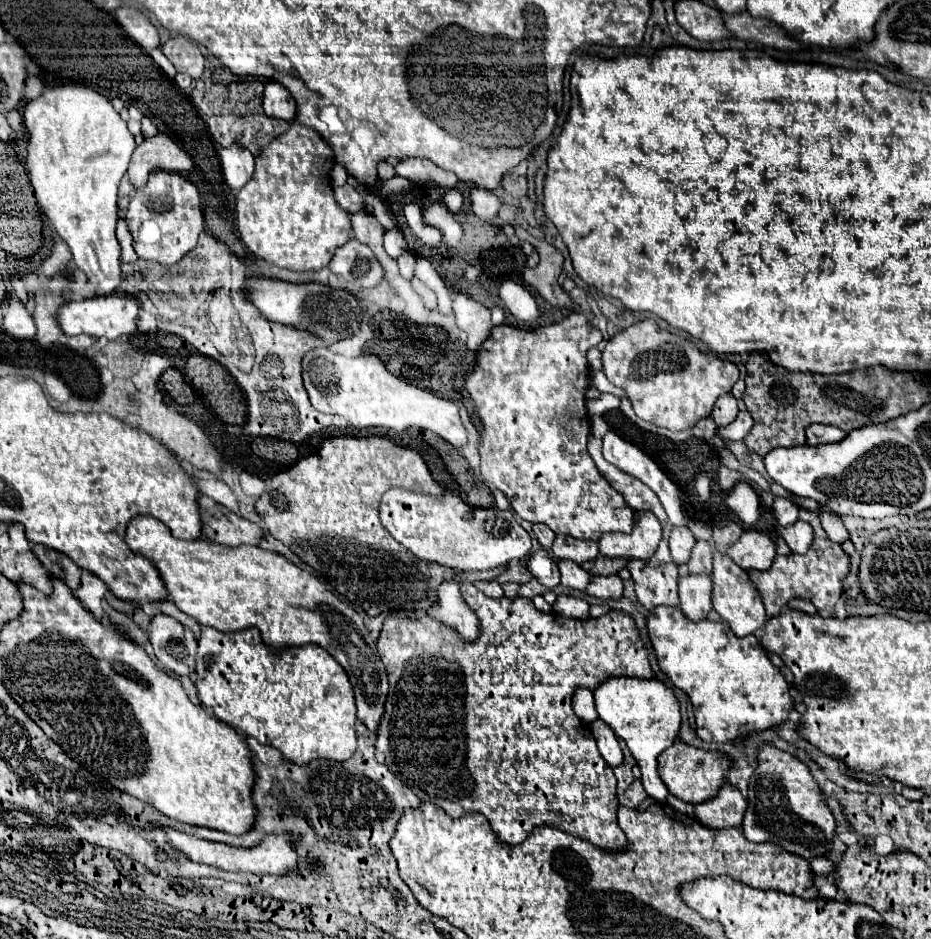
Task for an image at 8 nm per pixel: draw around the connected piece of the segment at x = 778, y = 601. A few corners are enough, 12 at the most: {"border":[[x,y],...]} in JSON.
{"border":[[815,538],[802,554],[750,570],[766,616],[790,598],[818,610],[842,596],[842,546]]}

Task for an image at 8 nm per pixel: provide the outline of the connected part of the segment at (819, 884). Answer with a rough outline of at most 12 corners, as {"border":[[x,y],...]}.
{"border":[[816,876],[814,884],[824,898],[836,898],[838,888],[828,876]]}

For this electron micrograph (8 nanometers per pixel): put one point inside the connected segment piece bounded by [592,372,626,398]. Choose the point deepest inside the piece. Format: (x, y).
(599, 379)

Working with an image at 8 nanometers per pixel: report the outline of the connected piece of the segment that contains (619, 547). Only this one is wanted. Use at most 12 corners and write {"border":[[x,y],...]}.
{"border":[[638,512],[630,534],[608,532],[600,554],[650,558],[662,538],[652,512]]}

